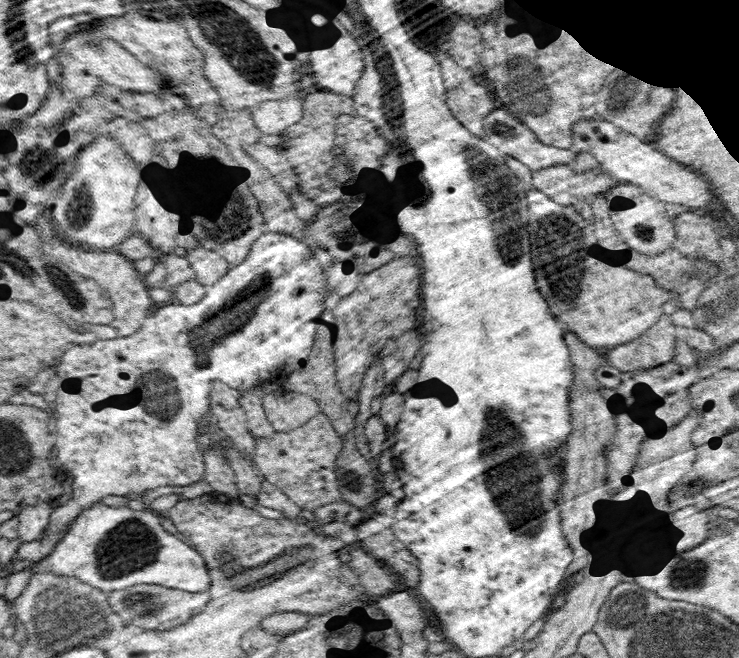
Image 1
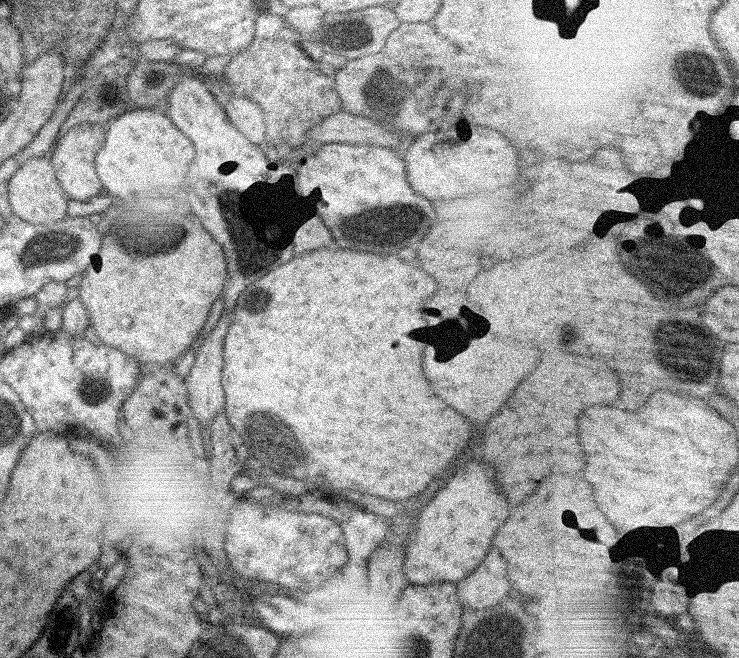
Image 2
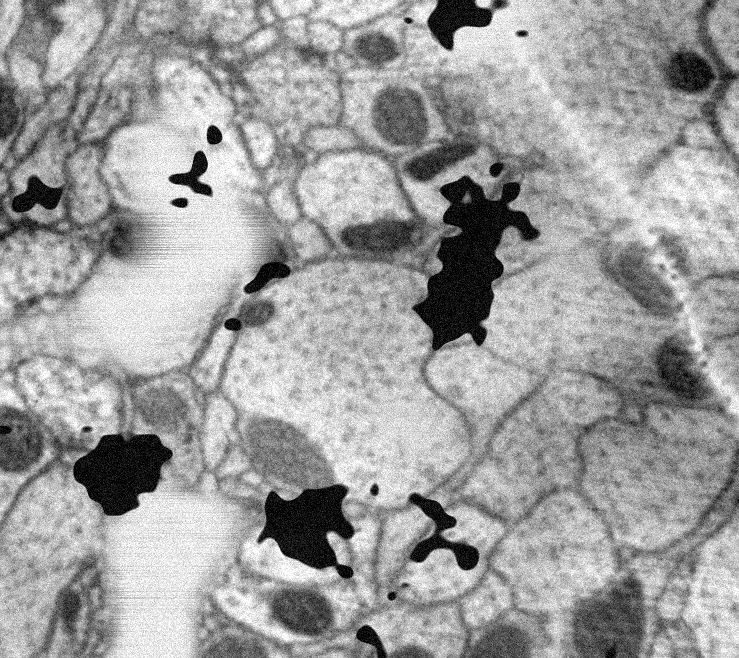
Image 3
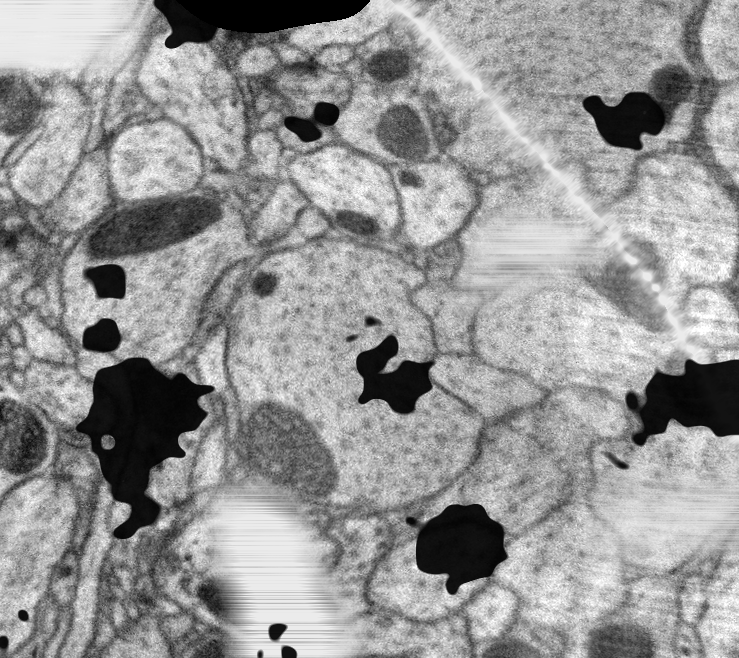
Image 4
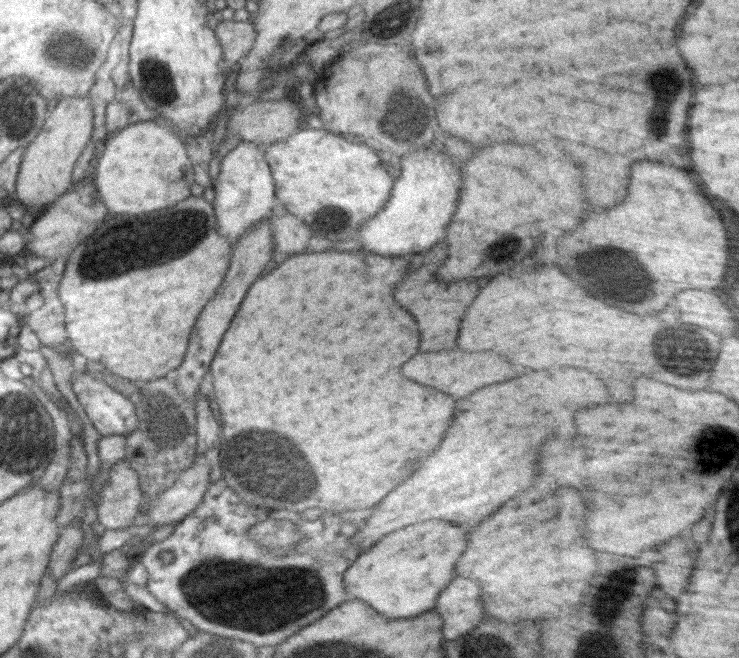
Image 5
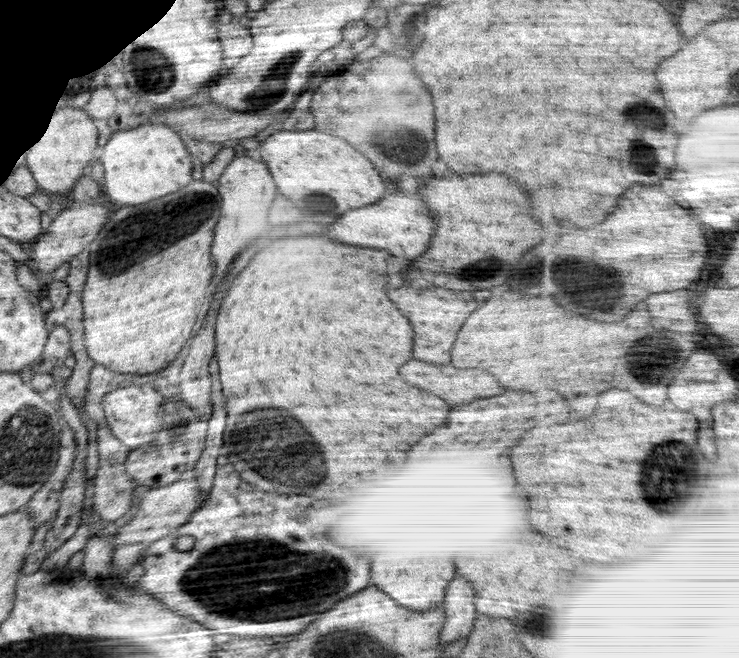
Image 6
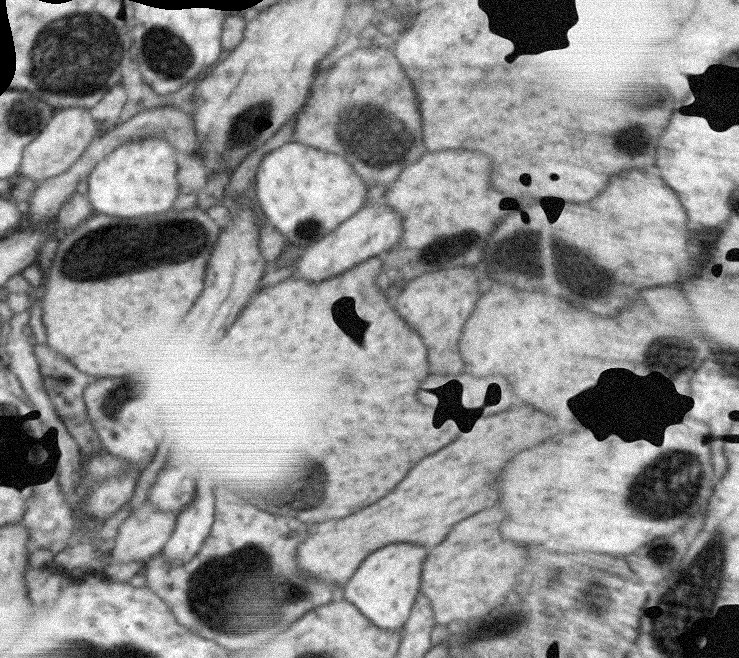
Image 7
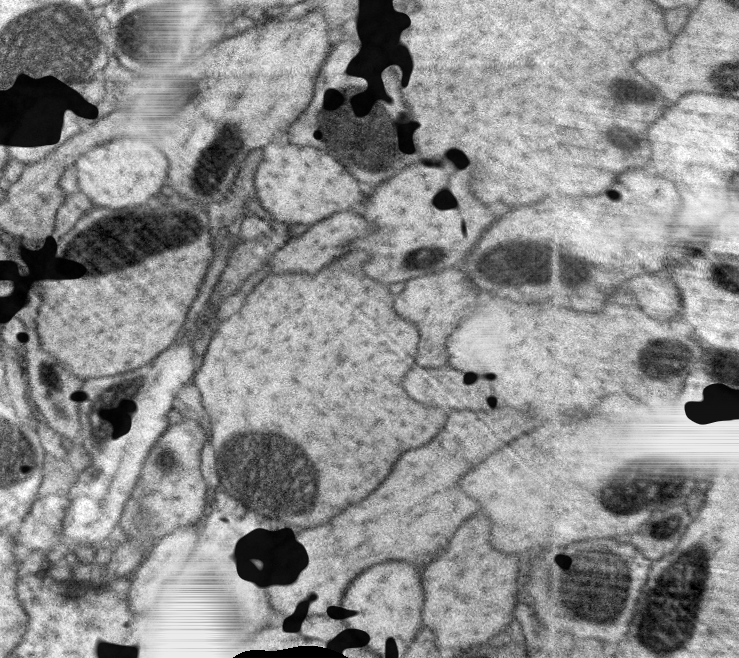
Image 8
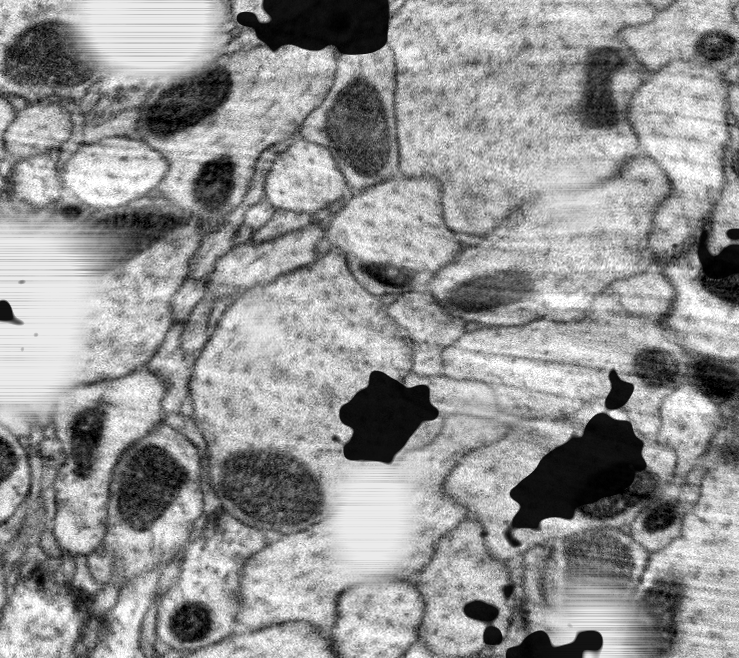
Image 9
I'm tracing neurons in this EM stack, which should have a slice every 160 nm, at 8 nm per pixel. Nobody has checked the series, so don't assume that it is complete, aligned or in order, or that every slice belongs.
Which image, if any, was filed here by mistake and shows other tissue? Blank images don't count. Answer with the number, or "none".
1

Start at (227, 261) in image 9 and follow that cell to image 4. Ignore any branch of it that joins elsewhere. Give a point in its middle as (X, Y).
(434, 198)

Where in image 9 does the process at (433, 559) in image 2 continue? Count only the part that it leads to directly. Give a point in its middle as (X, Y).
(378, 617)

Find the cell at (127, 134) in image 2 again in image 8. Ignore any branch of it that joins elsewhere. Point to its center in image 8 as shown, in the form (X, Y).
(126, 172)

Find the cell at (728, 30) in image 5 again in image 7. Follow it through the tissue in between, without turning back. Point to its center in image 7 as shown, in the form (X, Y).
(725, 44)

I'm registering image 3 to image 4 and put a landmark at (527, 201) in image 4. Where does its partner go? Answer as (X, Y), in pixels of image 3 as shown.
(536, 189)

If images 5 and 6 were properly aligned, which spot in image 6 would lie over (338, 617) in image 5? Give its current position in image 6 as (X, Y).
(369, 597)

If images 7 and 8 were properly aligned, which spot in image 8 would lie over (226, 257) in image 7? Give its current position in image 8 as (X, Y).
(229, 242)

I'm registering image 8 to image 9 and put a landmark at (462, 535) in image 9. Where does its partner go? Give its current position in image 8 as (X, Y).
(453, 538)

